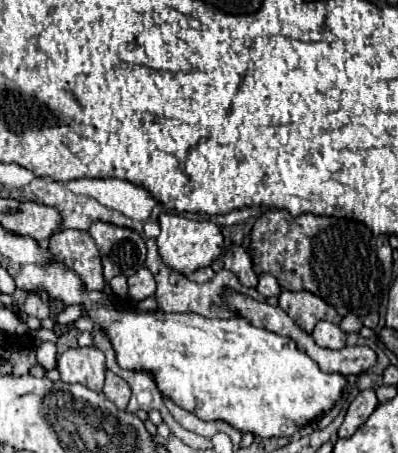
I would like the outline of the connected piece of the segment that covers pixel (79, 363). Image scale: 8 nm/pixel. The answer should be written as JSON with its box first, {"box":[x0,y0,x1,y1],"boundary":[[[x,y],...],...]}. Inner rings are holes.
{"box":[57,346,105,392],"boundary":[[[77,346],[65,350],[57,360],[61,380],[63,382],[77,382],[95,392],[103,388],[105,380],[105,354],[95,346]]]}

